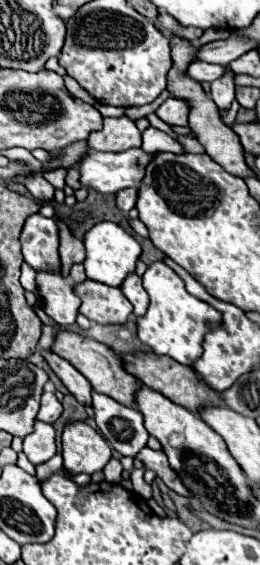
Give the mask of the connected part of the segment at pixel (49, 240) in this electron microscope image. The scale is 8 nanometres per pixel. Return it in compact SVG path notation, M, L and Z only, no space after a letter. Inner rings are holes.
M34 213L26 219L22 235L22 253L24 261L40 271L60 265L58 255L58 225L54 219L46 219L40 213Z

